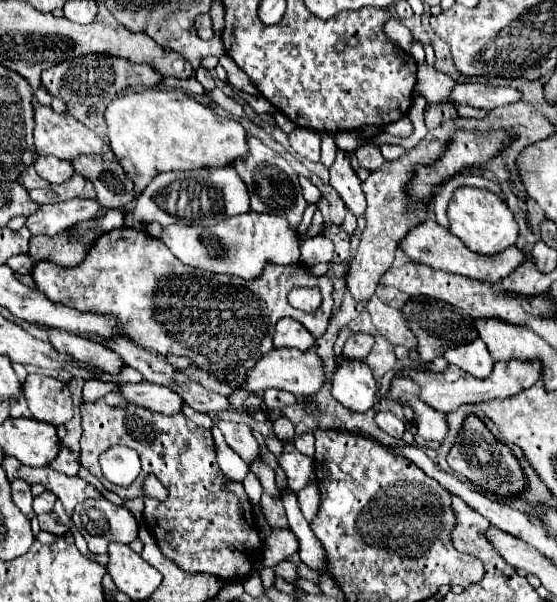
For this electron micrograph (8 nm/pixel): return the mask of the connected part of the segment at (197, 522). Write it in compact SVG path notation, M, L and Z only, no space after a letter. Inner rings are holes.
M116 392L106 394L94 404L84 402L80 410L84 430L80 438L80 462L106 490L120 498L136 498L142 494L142 480L148 474L154 474L166 486L166 502L144 498L144 524L166 558L176 562L184 572L210 574L224 584L244 582L246 574L256 570L254 562L262 554L262 538L254 508L242 484L232 482L218 468L210 430L196 426L182 412L158 416L156 412L146 412L146 408L134 408L134 404L126 404ZM110 446L128 446L138 452L142 474L130 486L116 486L98 472L98 456Z

